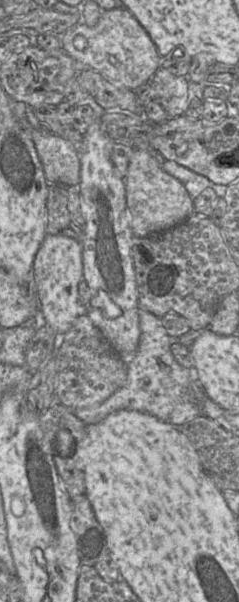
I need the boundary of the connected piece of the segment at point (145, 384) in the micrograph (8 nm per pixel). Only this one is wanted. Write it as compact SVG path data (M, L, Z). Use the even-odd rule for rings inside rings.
M139 308L140 339L136 352L127 361L127 378L124 385L98 406L70 409L72 413L86 425L93 425L102 421L109 414L119 410L134 410L155 416L169 422L176 427L201 416L201 397L204 392L195 378L194 368L186 369L179 365L173 357L170 345L172 339L162 325L161 318Z

